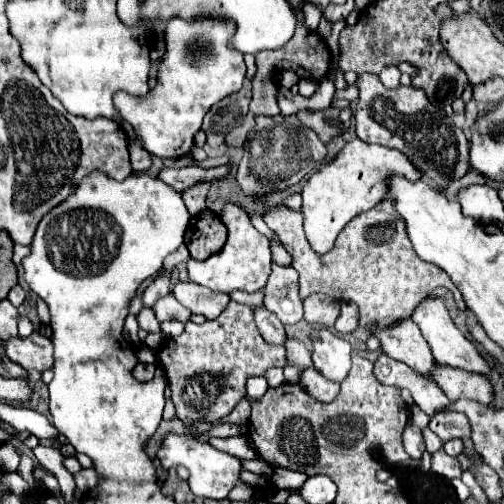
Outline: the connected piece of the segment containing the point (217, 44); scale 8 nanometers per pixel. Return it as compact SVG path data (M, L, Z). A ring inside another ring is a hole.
M173 17L165 29L165 55L159 63L157 85L145 95L135 97L125 91L113 95L113 105L119 111L121 119L131 123L139 135L143 147L157 157L183 157L191 153L194 136L201 129L205 113L229 93L241 89L245 79L243 53L229 47L229 41L235 35L235 23L231 19L213 19L199 17L195 21L185 21ZM197 39L203 39L209 47L209 53L199 61L191 59L187 47Z

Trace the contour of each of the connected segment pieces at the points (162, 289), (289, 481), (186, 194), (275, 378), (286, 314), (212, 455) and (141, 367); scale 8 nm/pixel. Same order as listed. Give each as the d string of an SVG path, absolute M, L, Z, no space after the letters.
M163 271L159 277L155 277L151 281L151 285L145 289L143 293L143 303L147 303L147 307L153 307L153 303L167 295L171 291L171 271Z
M273 467L271 481L273 481L273 485L277 485L277 489L299 489L307 481L307 477L303 473L297 473L297 471Z
M201 181L183 191L183 201L193 217L199 215L199 211L205 211L205 197L209 187L211 187L211 181Z
M271 368L266 371L264 376L270 387L276 387L277 385L284 383L284 381L286 382L282 368Z
M273 263L273 273L265 285L265 307L275 313L283 325L293 325L303 319L299 277L293 267Z
M169 433L163 447L157 451L157 457L161 459L163 469L173 469L173 467L187 467L191 477L189 477L189 487L195 495L199 497L211 497L211 499L227 499L229 491L239 483L239 473L241 473L241 461L229 453L217 451L209 443L199 443L193 437L179 437L175 433Z
M137 363L133 369L133 377L137 381L151 381L155 375L155 365L153 363Z

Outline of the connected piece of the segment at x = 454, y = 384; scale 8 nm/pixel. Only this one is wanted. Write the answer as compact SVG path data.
M439 365L439 371L435 371L433 379L451 401L473 399L489 407L493 405L493 387L483 375Z

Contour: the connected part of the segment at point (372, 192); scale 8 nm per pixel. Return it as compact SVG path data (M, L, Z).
M361 139L349 141L343 151L329 163L323 163L321 171L315 173L303 187L303 215L305 215L305 235L317 253L327 253L339 231L359 213L375 207L387 197L389 179L401 175L409 181L419 181L423 173L397 149L371 145Z

